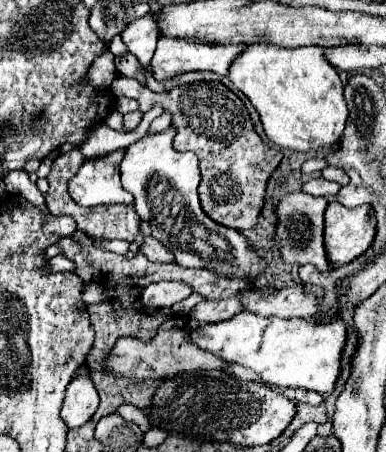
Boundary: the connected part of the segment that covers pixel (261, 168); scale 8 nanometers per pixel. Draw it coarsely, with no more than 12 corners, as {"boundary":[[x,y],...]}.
{"boundary":[[221,82],[113,94],[173,114],[173,148],[195,152],[199,198],[217,224],[257,224],[281,150]]}

